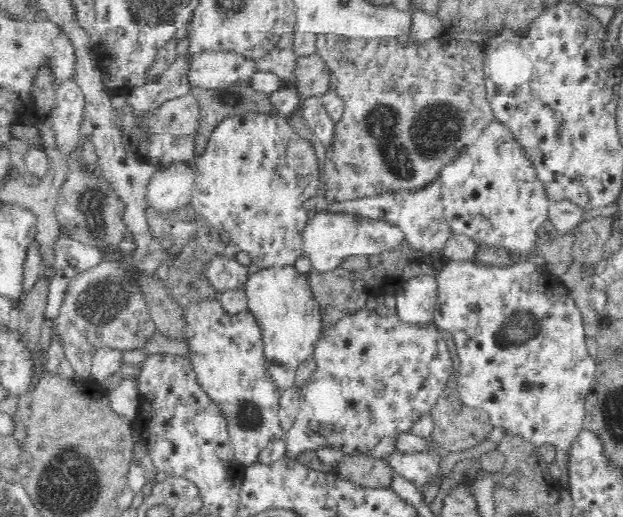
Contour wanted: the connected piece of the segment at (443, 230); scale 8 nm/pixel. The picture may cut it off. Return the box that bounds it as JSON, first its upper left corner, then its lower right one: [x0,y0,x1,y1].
[325,120,550,256]

